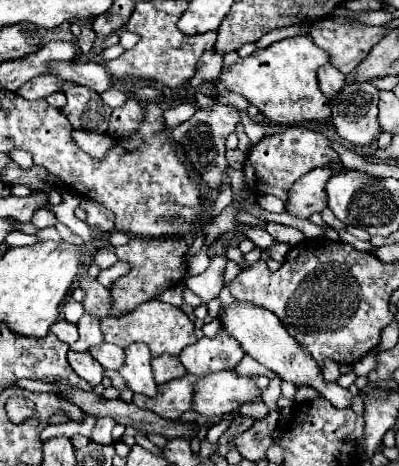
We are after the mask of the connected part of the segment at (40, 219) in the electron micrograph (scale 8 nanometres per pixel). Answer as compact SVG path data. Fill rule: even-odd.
M39 209L39 211L35 211L35 215L33 215L33 219L31 219L31 223L33 223L37 229L53 227L55 221L57 221L55 215L53 215L51 211L47 211L47 209Z

